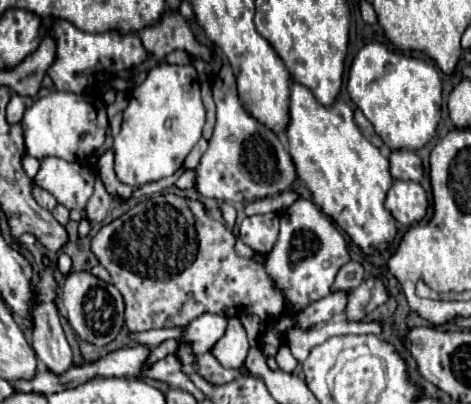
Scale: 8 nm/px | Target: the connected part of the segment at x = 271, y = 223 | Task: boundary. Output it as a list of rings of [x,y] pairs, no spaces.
[[[262,214],[244,218],[240,224],[240,240],[258,254],[268,254],[278,238],[278,214]]]

